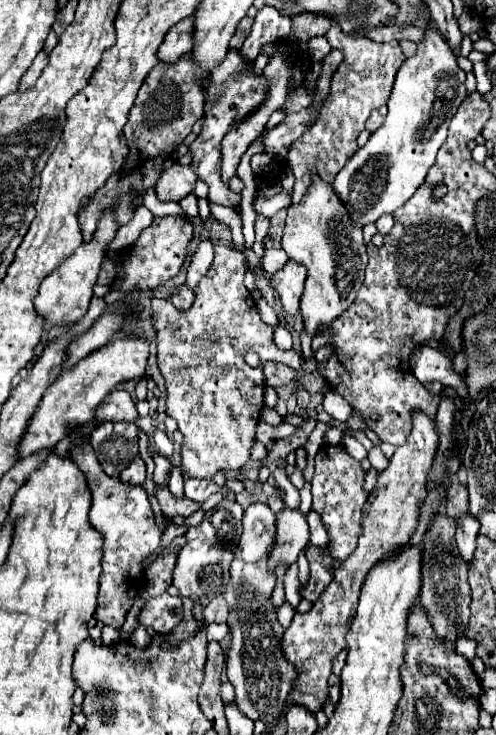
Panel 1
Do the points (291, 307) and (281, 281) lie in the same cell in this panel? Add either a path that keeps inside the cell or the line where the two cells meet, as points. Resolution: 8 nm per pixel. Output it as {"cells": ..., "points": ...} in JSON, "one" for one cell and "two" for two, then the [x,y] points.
{"cells":"one","points":[[287,294]]}

